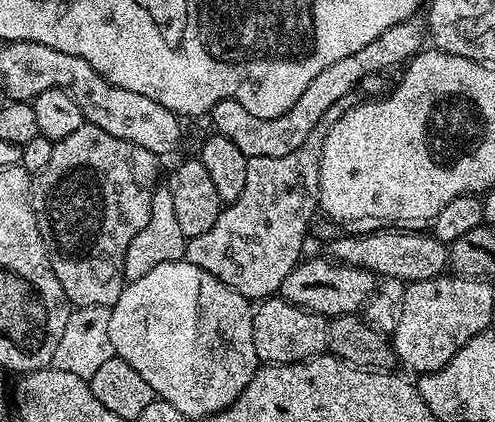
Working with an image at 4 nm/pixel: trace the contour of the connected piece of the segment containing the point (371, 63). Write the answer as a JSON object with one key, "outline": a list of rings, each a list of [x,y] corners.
{"outline":[[[412,19],[402,21],[377,35],[373,43],[368,43],[366,47],[361,47],[361,51],[353,51],[345,59],[338,63],[333,63],[305,87],[305,92],[301,94],[301,99],[285,111],[285,115],[277,115],[277,119],[257,119],[250,111],[245,111],[241,103],[236,101],[222,101],[217,103],[211,109],[209,120],[211,120],[211,129],[216,133],[225,135],[225,139],[233,139],[237,143],[237,148],[248,157],[276,157],[277,155],[289,155],[289,151],[297,151],[305,139],[317,127],[317,122],[321,120],[321,115],[337,103],[337,99],[348,96],[352,92],[358,81],[363,81],[366,77],[371,77],[374,73],[379,73],[382,69],[391,69],[394,65],[402,66],[410,62],[416,53],[424,48],[425,42],[425,25],[422,20]]]}

